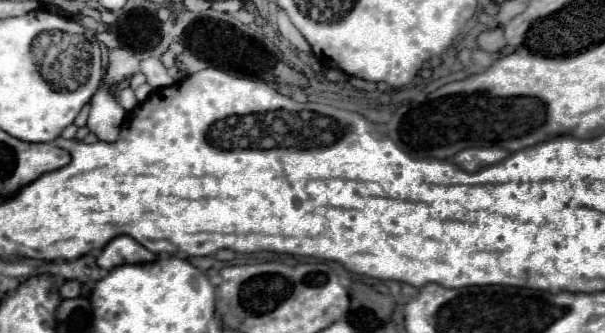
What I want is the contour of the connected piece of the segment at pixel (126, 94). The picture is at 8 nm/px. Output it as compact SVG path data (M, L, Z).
M127 86L127 88L123 88L121 92L119 92L119 104L129 112L129 110L133 110L139 102L137 102L137 98L135 98L135 92Z

